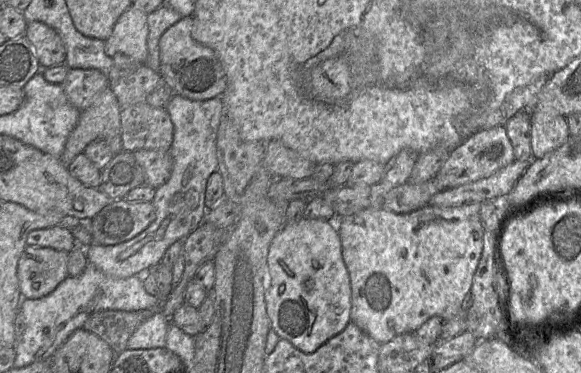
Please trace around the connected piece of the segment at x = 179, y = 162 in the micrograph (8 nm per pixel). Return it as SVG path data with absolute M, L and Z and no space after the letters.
M173 94L166 110L174 125L173 142L169 149L172 172L168 181L156 188L151 201L155 208L155 219L134 238L112 246L90 244L84 248L88 263L109 277L124 279L161 262L166 250L176 241L185 239L204 220L206 213L205 191L209 176L217 170L217 131L224 102L221 96L206 100L193 100Z

